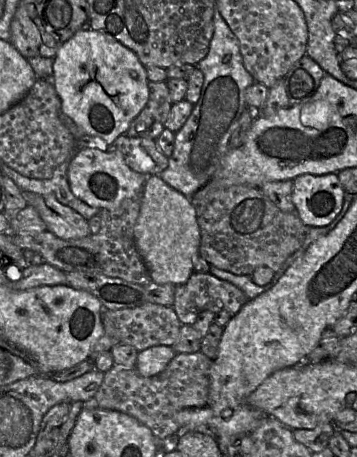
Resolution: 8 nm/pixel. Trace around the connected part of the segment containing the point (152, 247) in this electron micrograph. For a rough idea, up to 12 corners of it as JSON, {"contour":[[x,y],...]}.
{"contour":[[147,177],[134,239],[151,282],[194,273],[191,198]]}

